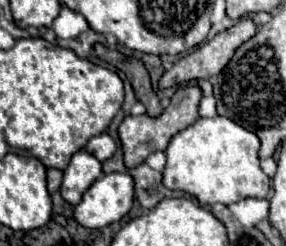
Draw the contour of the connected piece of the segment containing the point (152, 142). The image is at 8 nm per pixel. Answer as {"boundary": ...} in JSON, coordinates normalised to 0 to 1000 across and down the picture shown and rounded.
{"boundary":[[[647,350],[647,358],[626,358],[612,374],[612,390],[598,398],[598,423],[577,439],[577,455],[549,480],[528,480],[514,463],[500,472],[444,472],[430,488],[430,504],[416,512],[416,561],[423,561],[423,593],[430,593],[430,626],[437,626],[437,675],[444,683],[472,683],[486,667],[507,659],[507,642],[549,610],[577,610],[598,577],[598,561],[633,537],[640,520],[668,512],[696,463],[689,463],[689,439],[696,439],[696,415],[703,415],[703,358],[696,350]]]}

